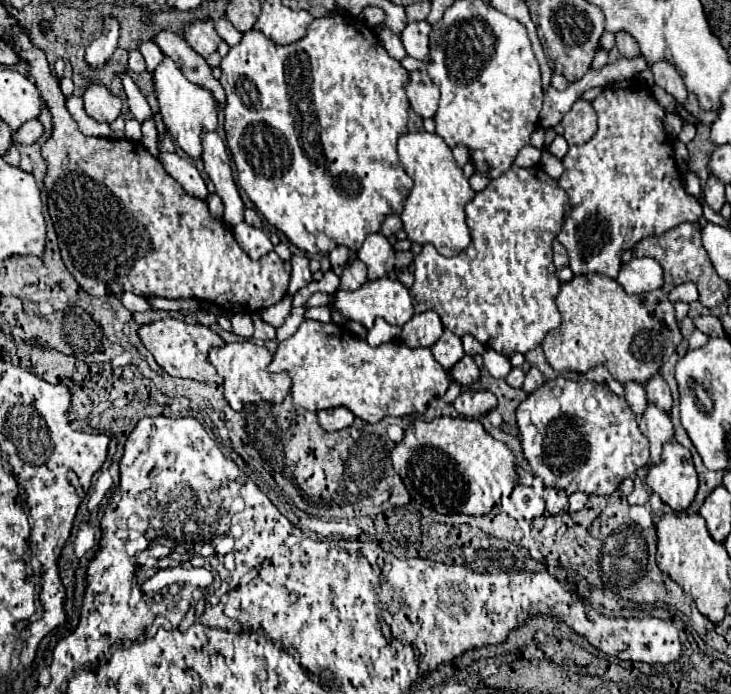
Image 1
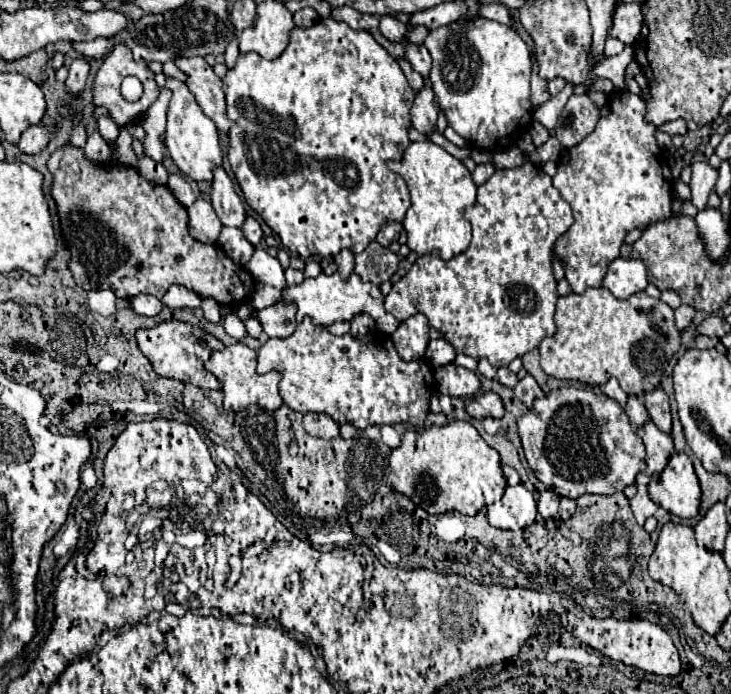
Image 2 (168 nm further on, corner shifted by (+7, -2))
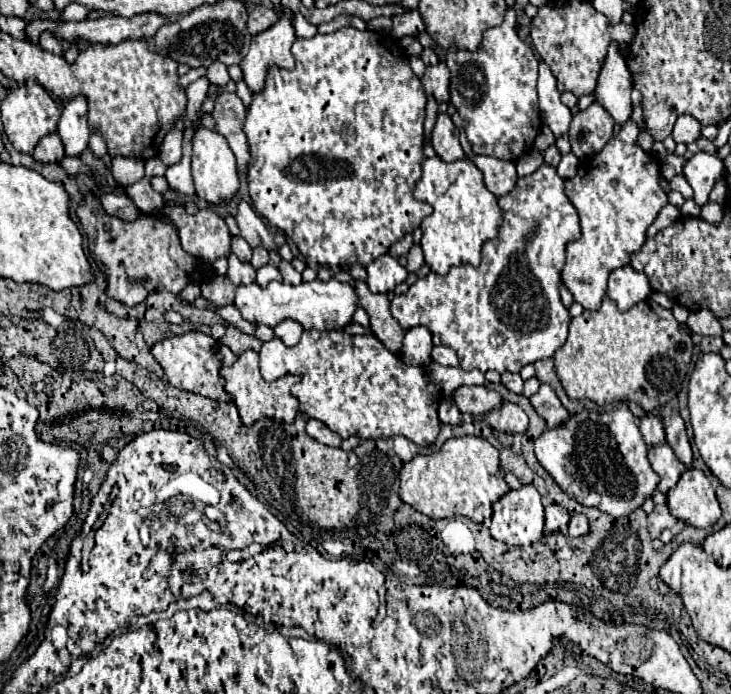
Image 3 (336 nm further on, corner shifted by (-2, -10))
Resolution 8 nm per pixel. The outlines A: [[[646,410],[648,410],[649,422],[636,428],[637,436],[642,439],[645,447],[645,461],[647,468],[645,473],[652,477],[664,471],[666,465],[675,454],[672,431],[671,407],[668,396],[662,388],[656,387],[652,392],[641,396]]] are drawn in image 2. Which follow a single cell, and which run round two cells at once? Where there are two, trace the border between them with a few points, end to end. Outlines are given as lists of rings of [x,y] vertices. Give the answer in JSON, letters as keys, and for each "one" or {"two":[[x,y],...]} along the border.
{"A":{"two":[[649,420],[660,430],[670,435]]}}

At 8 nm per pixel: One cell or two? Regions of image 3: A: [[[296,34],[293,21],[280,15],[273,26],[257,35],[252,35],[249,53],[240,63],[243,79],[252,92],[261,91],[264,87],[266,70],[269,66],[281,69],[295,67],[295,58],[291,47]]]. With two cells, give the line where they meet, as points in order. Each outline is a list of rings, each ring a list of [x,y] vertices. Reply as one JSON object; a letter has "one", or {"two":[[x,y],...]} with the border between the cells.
{"A":"one"}

